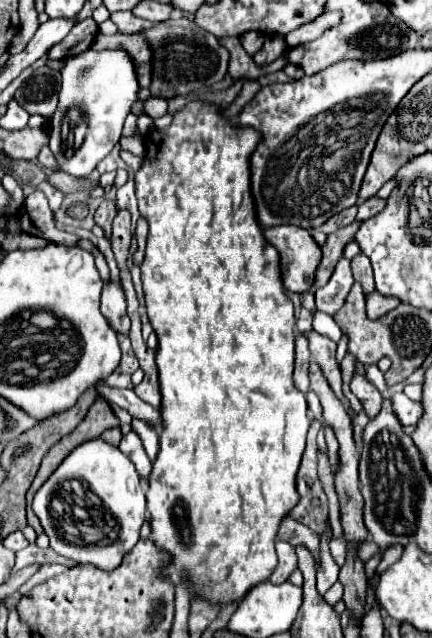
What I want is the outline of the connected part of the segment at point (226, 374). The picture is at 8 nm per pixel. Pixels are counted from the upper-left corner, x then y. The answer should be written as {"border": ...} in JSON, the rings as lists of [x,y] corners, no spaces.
{"border":[[[189,101],[173,115],[173,121],[163,131],[149,131],[145,137],[147,155],[141,169],[135,171],[135,195],[139,201],[139,213],[149,223],[145,259],[141,263],[141,283],[145,291],[145,305],[149,321],[157,333],[157,367],[161,383],[161,417],[163,433],[159,437],[159,455],[153,461],[147,491],[147,511],[153,527],[153,541],[173,555],[173,563],[167,567],[169,575],[185,571],[189,581],[209,601],[229,603],[239,601],[253,585],[267,581],[277,565],[275,539],[281,519],[295,507],[295,473],[305,449],[305,437],[309,429],[305,395],[293,383],[293,355],[295,355],[295,317],[293,303],[283,289],[281,261],[273,245],[263,237],[263,229],[255,217],[255,201],[251,195],[251,153],[257,149],[261,133],[251,127],[239,127],[233,119],[223,115],[223,109],[207,101]]]}

